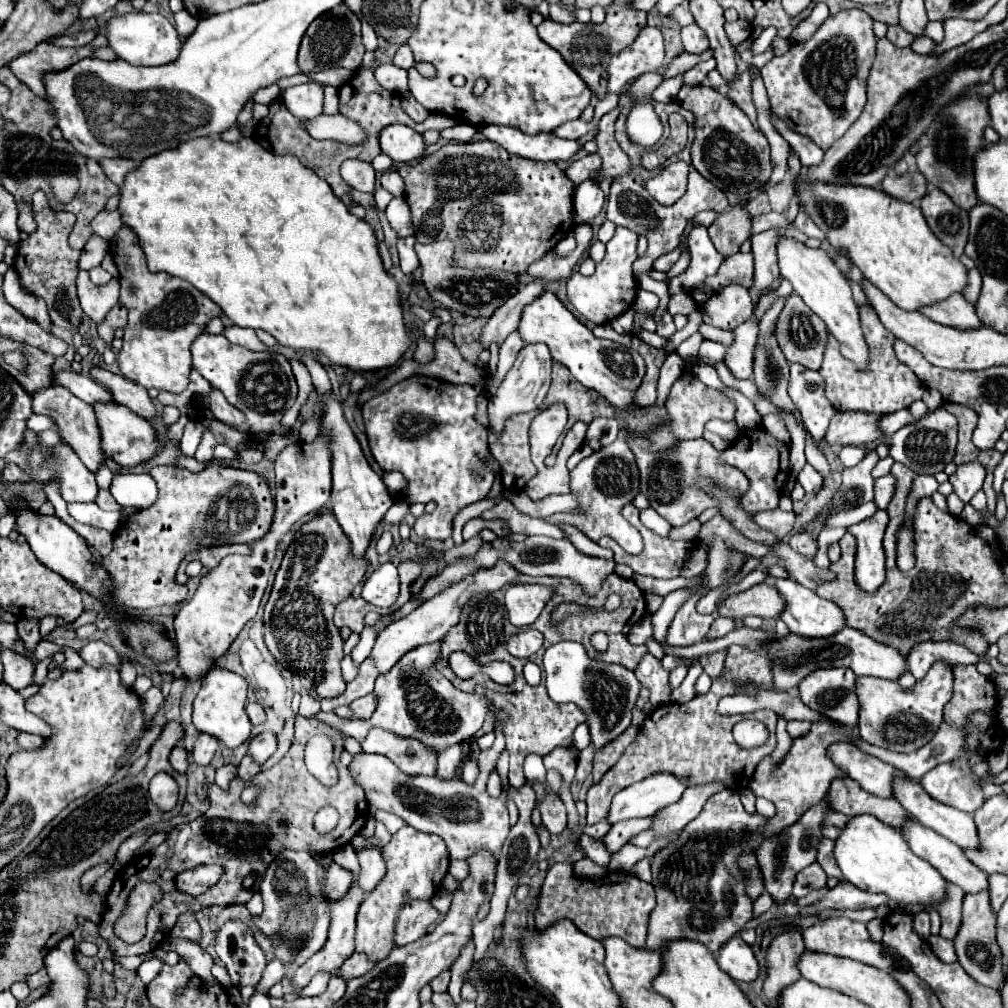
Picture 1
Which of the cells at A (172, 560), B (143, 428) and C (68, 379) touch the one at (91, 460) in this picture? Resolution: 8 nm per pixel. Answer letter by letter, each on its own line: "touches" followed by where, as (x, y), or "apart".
A: apart
B: touches (99, 431)
C: touches (74, 395)

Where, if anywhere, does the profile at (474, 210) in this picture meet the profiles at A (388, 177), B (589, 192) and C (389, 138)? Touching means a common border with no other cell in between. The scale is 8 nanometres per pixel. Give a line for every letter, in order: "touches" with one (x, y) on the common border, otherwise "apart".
A: touches (401, 179)
B: touches (572, 200)
C: touches (411, 162)

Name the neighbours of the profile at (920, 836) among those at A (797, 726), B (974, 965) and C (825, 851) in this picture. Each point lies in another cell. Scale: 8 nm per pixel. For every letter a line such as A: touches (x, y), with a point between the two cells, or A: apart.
A: apart
B: touches (976, 894)
C: apart

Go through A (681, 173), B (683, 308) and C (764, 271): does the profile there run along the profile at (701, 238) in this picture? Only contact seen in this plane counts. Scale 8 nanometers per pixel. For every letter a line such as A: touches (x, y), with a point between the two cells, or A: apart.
A: apart
B: touches (680, 292)
C: apart

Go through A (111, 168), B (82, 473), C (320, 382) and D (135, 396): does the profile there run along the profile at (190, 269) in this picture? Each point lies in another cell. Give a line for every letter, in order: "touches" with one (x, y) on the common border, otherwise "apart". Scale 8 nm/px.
A: touches (126, 175)
B: apart
C: touches (308, 350)
D: apart

